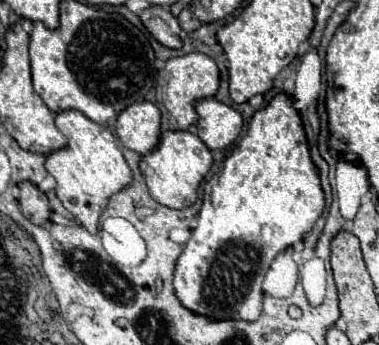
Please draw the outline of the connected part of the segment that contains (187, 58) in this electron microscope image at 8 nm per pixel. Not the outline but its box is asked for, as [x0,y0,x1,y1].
[161,52,221,132]

